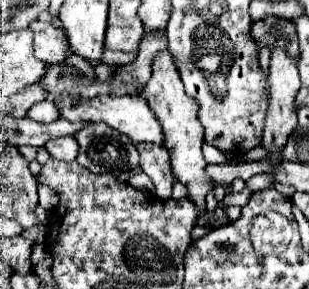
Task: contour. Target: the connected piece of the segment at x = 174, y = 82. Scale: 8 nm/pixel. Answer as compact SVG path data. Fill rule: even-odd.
M162 51L156 55L152 65L152 77L144 89L144 97L156 115L156 119L162 125L164 133L164 147L170 151L170 165L176 181L186 185L188 199L196 205L200 213L206 213L206 195L214 189L214 181L206 175L206 159L202 155L202 143L204 143L204 129L198 121L198 103L184 93L184 85L180 81L180 75L176 73L176 67L172 63L170 51Z

